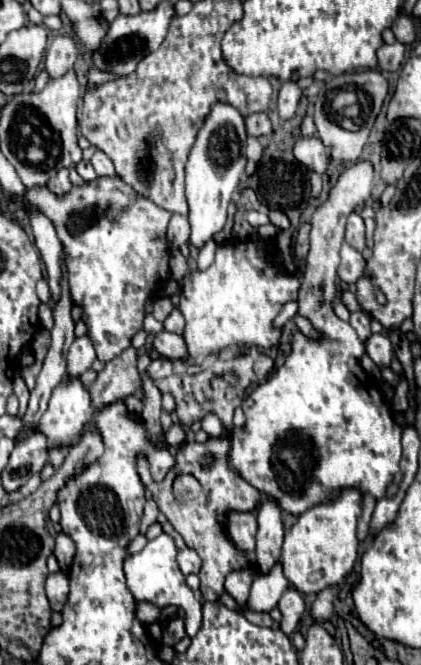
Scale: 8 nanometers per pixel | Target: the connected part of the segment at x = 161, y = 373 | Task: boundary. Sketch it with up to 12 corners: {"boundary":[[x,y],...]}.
{"boundary":[[156,358],[148,366],[152,380],[172,374],[168,358]]}

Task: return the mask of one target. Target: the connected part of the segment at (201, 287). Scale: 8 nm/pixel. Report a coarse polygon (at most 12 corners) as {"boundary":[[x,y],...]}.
{"boundary":[[262,240],[182,280],[186,364],[282,340],[300,280]]}

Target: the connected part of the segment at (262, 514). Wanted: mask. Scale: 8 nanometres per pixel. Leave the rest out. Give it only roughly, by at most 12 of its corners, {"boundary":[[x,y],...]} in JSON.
{"boundary":[[278,502],[258,506],[254,564],[264,574],[280,560],[284,526]]}

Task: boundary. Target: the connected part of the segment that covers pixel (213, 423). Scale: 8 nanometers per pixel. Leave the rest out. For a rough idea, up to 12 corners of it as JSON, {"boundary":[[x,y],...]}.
{"boundary":[[214,414],[202,420],[202,430],[208,436],[224,432],[220,420]]}

